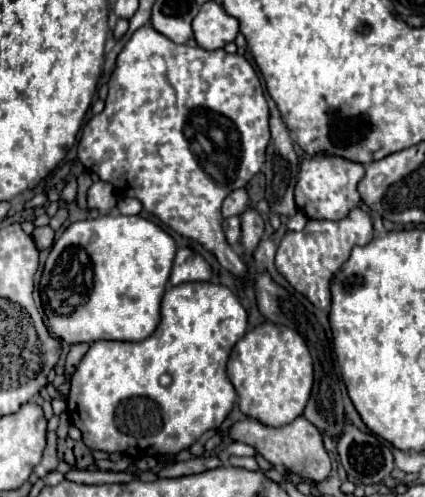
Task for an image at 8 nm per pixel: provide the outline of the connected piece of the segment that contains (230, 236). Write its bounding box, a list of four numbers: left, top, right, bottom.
[224,216,240,246]

